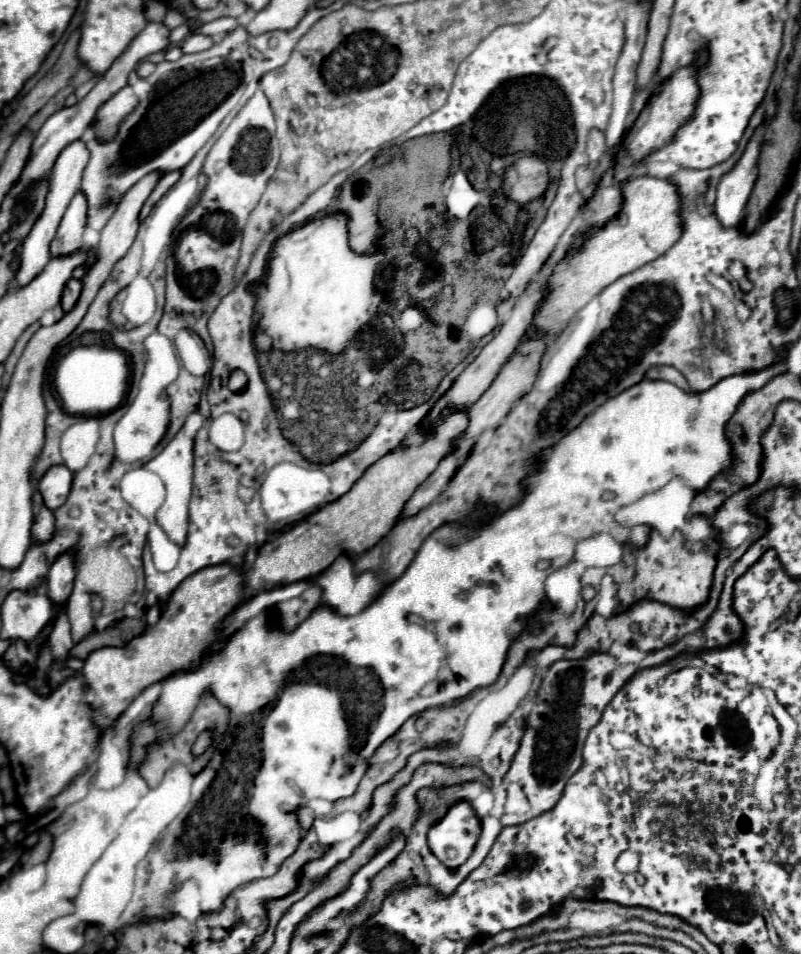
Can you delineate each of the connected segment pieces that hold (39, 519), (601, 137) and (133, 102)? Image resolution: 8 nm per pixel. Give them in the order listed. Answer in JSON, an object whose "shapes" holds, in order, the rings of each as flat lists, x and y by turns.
{"shapes":[[[39,490,33,492,33,508,35,508,35,516,33,516,33,526,31,526,31,542,33,544,45,544,49,540,53,540,55,534,55,514,53,510,49,510,43,502,43,496,39,494]],[[591,130,589,140,587,140,587,154,589,160,599,160,605,152,605,134,601,130]],[[127,84,115,96,111,96,109,100,105,100,99,106,89,128,93,130,93,134,99,142,111,142,111,140,115,140,115,136,119,132,119,124,123,124,123,120,137,106,139,106,139,98,133,94,133,88]]]}

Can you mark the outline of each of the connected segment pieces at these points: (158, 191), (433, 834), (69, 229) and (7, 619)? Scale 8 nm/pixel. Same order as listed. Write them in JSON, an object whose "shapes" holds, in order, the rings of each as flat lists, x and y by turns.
{"shapes":[[[181,170,179,172,167,172,161,180,159,180,159,184,155,186,155,190,151,192,151,196,149,196,149,200,145,202,145,206,143,206,143,210,141,210,141,220,151,212,151,208,155,206,155,202,179,180,179,176,181,176]],[[467,802,449,808,447,816,429,830,429,848,447,867,464,863,481,834,481,824]],[[77,192,59,224,55,240,51,242,51,254,63,256,79,250,83,246,85,224,87,224,87,198,83,192]],[[41,584,35,592,13,590,1,608,1,638,23,640,29,644,45,628,51,616,53,604,47,596,45,584]]]}

